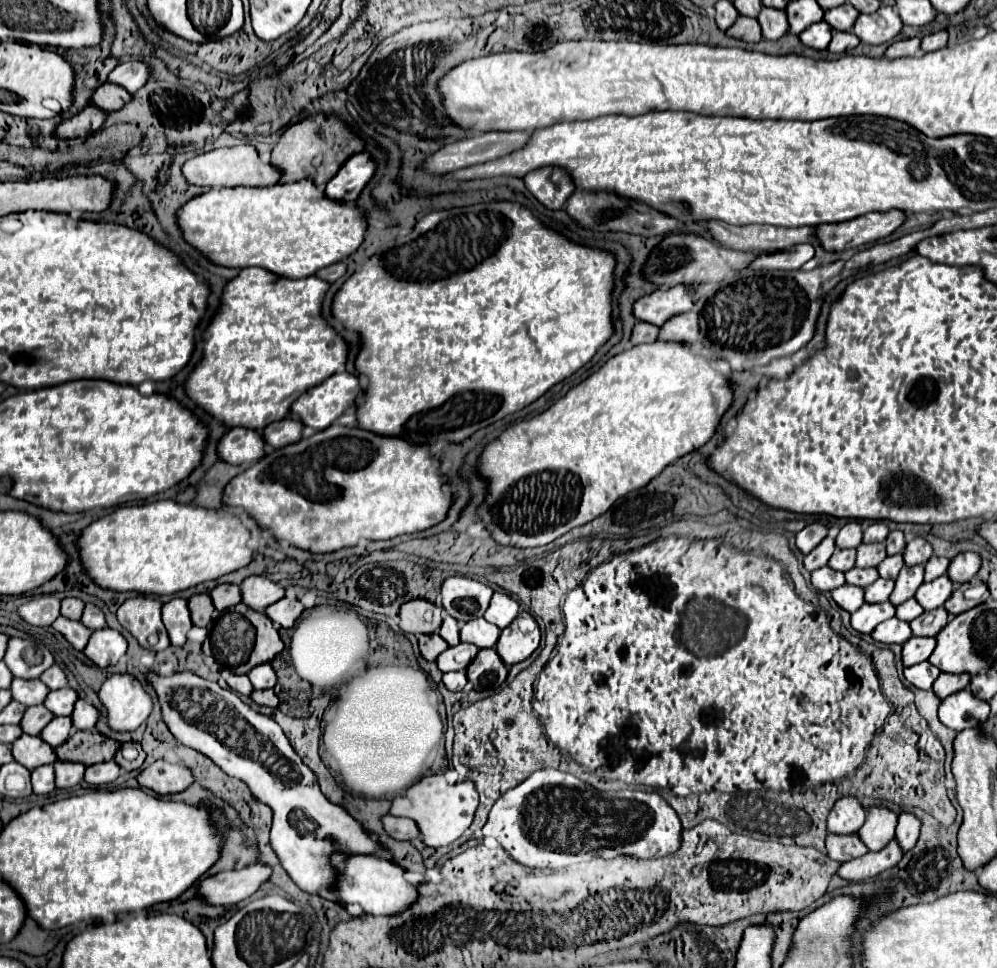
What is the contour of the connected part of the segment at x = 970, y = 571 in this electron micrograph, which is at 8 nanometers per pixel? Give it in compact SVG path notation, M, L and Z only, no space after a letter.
M959 553L951 561L947 575L951 577L953 583L967 583L977 575L979 565L981 565L981 557L977 553Z

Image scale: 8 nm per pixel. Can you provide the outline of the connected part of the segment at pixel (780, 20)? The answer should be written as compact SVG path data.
M763 7L761 13L759 13L759 17L757 17L757 21L761 25L763 39L769 39L769 41L777 41L779 37L783 37L789 31L787 15L785 15L783 9Z

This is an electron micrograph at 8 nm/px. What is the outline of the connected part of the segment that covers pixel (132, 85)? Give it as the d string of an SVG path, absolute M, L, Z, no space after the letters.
M129 61L129 63L119 63L107 75L107 83L121 85L129 93L135 93L137 89L141 89L147 83L147 75L149 75L149 67L145 63L141 63L141 61Z

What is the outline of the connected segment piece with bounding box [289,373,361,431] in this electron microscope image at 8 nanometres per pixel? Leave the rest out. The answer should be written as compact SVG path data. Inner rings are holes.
M335 373L301 397L297 397L289 413L303 421L305 427L319 431L329 427L337 417L341 417L347 407L355 405L359 393L361 385L355 375Z

